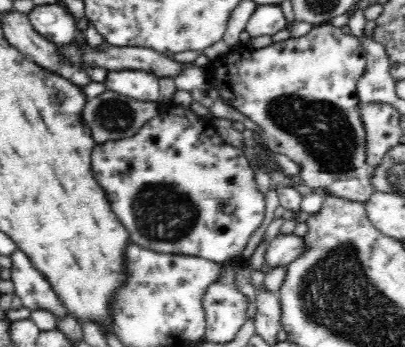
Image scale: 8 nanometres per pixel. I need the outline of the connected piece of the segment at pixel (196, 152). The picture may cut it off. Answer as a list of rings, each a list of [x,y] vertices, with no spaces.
[[[169,104],[163,106],[159,115],[151,118],[132,138],[113,140],[105,142],[94,148],[91,154],[91,164],[93,164],[93,174],[99,186],[107,193],[107,201],[111,203],[113,212],[117,215],[119,222],[127,229],[129,242],[138,244],[143,248],[159,253],[168,253],[173,255],[199,256],[200,258],[211,260],[215,263],[225,263],[228,261],[242,258],[242,253],[251,238],[251,234],[261,226],[265,218],[265,197],[263,192],[257,188],[255,181],[255,172],[251,169],[247,158],[244,156],[244,150],[240,150],[231,144],[224,142],[212,121],[201,119],[196,116],[189,108]]]

